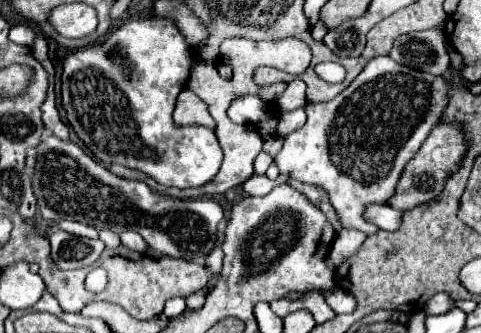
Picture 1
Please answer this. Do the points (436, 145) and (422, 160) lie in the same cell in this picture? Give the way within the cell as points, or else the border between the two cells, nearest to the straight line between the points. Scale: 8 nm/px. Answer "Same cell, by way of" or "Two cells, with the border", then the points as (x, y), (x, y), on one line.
Same cell, by way of (427, 153)

